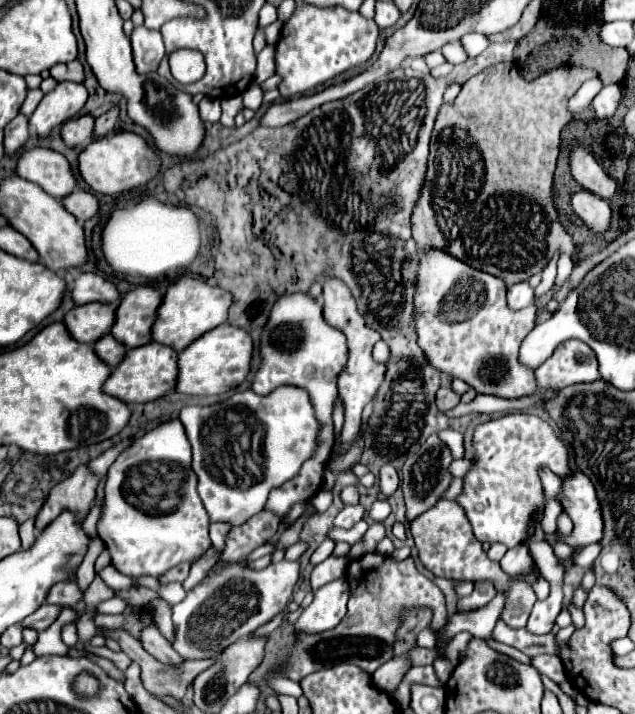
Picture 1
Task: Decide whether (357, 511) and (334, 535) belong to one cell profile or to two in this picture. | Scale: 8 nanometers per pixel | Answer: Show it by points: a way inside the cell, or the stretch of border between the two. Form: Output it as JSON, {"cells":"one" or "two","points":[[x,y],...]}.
{"cells":"two","points":[[333,527],[337,529],[350,530],[350,528],[353,528],[357,523],[359,523],[360,520],[366,518]]}

